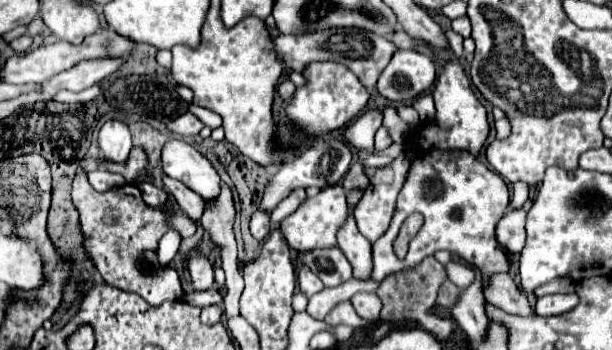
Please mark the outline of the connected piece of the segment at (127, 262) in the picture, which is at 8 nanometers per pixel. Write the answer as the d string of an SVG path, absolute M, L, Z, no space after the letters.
M78 174L76 185L73 185L71 198L74 208L80 214L80 232L84 236L84 250L86 256L96 264L102 278L120 290L138 292L148 304L160 306L164 300L180 300L182 285L178 273L166 267L154 275L144 276L142 272L134 270L136 258L144 250L156 250L160 238L168 230L178 230L182 238L188 238L196 232L196 224L182 212L164 212L160 208L150 208L140 196L138 186L124 184L122 188L114 188L110 192L96 192L86 174Z

